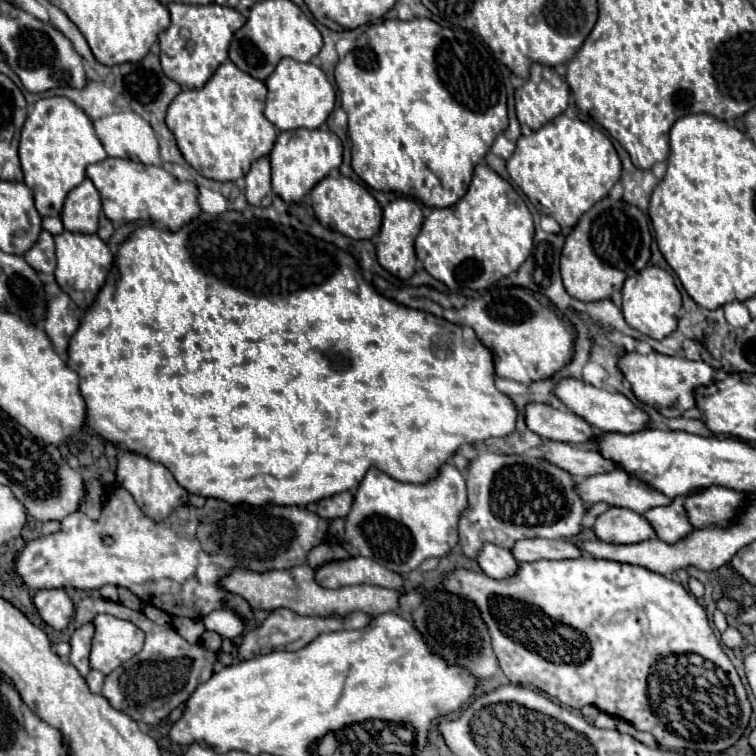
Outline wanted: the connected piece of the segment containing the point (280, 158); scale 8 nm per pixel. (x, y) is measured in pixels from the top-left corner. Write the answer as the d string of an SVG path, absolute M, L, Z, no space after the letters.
M294 129L280 131L274 149L268 155L272 165L272 191L284 201L300 201L310 189L342 163L342 143L332 131L324 129Z

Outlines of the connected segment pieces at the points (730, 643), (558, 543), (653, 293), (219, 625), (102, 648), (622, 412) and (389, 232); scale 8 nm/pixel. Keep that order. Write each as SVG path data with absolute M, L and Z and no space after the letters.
M728 627L724 633L722 633L722 643L726 645L726 647L730 647L730 649L736 649L736 647L742 647L742 635L740 635L740 631L738 629L734 629L734 627Z
M520 539L512 547L512 555L520 563L532 563L538 559L574 559L582 557L582 551L570 539Z
M648 265L642 271L634 273L622 287L622 313L626 323L652 339L664 339L676 329L680 307L682 297L674 285L672 275L656 265Z
M228 609L212 611L202 621L204 621L204 627L208 631L216 631L222 637L228 637L228 639L234 639L234 637L238 637L244 631L244 623Z
M96 615L90 667L110 675L124 661L132 659L144 643L144 631L126 619L114 615Z
M564 377L556 383L554 387L554 395L578 417L586 419L594 429L598 431L618 431L618 433L632 433L632 431L640 431L646 427L648 423L648 415L642 413L640 409L636 409L632 405L630 399L626 399L620 393L608 391L608 389L600 389L594 387L590 383L584 383L580 379L572 379L572 377Z
M398 198L384 207L382 229L380 229L380 237L376 243L376 257L378 257L378 263L398 279L406 281L414 275L414 265L416 265L414 239L420 233L423 221L422 209L414 199Z

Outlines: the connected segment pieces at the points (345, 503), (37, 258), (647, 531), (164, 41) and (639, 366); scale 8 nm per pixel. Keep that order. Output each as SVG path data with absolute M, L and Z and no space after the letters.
M342 491L336 493L332 497L320 499L316 503L316 513L322 515L324 519L334 519L334 517L346 517L352 505L352 493L350 491Z
M42 231L34 247L24 255L26 263L34 267L34 271L42 275L52 275L56 269L56 255L54 255L54 239L48 231Z
M610 507L598 515L592 531L608 543L638 543L656 537L652 525L640 513L624 507Z
M170 3L168 11L172 15L172 23L166 31L158 35L162 69L172 81L182 85L184 89L200 89L212 77L218 65L228 59L232 35L236 29L244 25L246 19L236 9L222 7L218 3L208 5Z
M638 351L624 353L618 363L624 379L632 385L632 391L638 401L644 405L654 407L664 417L678 417L686 409L694 407L694 395L692 391L700 385L710 385L714 381L714 369L706 365L704 361L690 361L680 357L668 357L662 353L648 353L642 355Z

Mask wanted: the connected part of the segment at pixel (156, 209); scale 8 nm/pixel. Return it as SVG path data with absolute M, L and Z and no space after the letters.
M106 157L100 163L88 165L86 177L96 185L102 197L102 211L114 223L144 219L176 231L200 213L200 207L196 203L196 185L176 179L174 175L156 165L144 165L134 159Z

